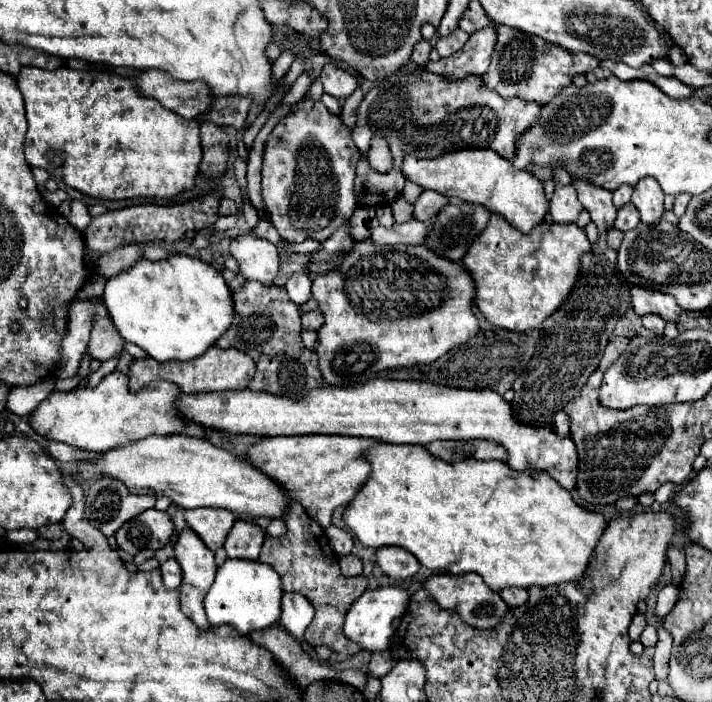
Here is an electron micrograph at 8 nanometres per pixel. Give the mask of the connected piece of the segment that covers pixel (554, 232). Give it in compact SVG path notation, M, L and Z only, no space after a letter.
M491 214L491 222L485 226L483 234L475 238L475 242L471 244L471 250L467 250L461 262L463 266L467 266L467 272L475 282L473 300L481 310L481 314L493 326L523 332L529 328L541 328L543 320L561 306L561 302L567 298L567 294L573 290L579 278L579 258L587 250L591 250L591 242L587 240L587 234L577 224L541 222L529 234L523 234L515 230L499 214Z

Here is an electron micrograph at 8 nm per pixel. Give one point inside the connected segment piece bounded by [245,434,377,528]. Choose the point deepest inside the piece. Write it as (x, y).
(322, 472)

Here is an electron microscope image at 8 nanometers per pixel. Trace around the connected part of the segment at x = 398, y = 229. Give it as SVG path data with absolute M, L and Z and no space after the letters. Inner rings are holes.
M411 220L407 224L393 224L391 228L377 226L373 228L369 238L375 244L395 246L395 244L421 244L425 242L425 236L427 236L427 224L419 220Z

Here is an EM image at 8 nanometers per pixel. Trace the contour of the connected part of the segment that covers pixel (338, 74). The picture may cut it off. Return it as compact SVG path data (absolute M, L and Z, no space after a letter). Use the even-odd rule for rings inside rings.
M327 64L323 68L319 80L323 82L325 92L335 98L349 98L357 88L357 78L333 64Z

